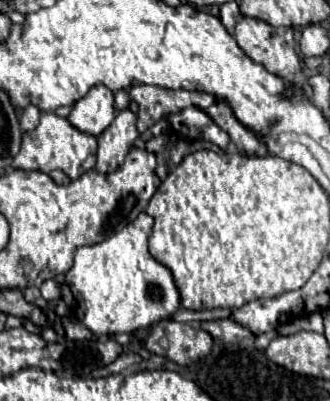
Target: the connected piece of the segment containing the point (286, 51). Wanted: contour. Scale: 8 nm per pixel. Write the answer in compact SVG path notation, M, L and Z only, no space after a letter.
M243 17L235 25L233 33L237 45L253 59L259 61L267 71L283 77L285 81L291 81L297 71L301 71L301 59L295 53L295 39L293 39L293 29L277 29L273 25L267 25L265 21L253 19L253 17Z

